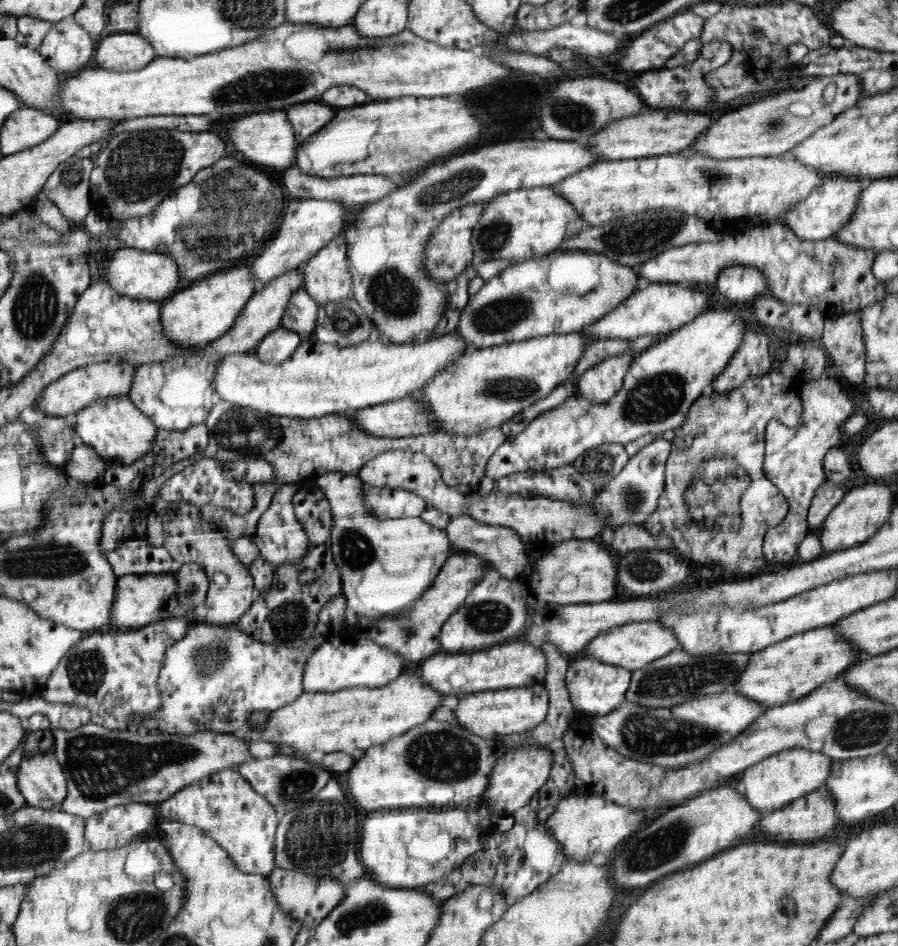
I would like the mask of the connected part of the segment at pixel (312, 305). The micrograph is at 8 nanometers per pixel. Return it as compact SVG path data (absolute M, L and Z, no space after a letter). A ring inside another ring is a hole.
M304 288L297 290L284 314L282 328L309 339L319 322L319 303Z

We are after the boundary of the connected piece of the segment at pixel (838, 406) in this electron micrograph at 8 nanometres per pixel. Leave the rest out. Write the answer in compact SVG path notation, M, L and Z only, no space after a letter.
M815 378L814 394L806 394L806 412L803 414L803 422L796 428L784 426L778 418L769 420L766 424L765 448L764 448L764 475L779 488L779 491L788 499L789 509L784 520L767 531L763 540L763 553L768 561L788 562L797 554L799 544L804 540L809 530L807 521L808 511L814 498L816 489L826 481L824 474L824 456L834 446L842 443L842 428L848 416L854 412L854 404L848 398L848 394L842 390L842 386L832 378Z

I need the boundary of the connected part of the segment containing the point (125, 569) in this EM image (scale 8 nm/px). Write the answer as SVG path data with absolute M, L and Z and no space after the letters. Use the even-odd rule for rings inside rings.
M138 540L123 542L122 546L116 551L106 554L111 565L115 569L115 574L118 577L131 574L157 574L167 573L171 571L176 562L170 556L170 553L165 548L156 548L150 546L146 540L139 542Z

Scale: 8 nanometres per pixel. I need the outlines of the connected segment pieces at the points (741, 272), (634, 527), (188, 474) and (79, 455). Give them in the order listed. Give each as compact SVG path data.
M731 266L719 274L716 290L730 301L744 302L767 295L767 278L756 267Z
M633 522L621 527L608 527L598 539L620 555L640 548L677 553L669 536L652 536L644 526Z
M199 456L194 458L185 469L177 472L170 480L165 482L162 490L159 490L158 498L168 502L185 500L200 509L207 506L213 508L219 506L219 508L225 508L240 516L248 514L255 503L255 494L251 483L227 477L223 471L223 461Z
M79 443L72 453L70 460L65 464L66 472L82 483L104 478L107 463L102 460L94 448Z

